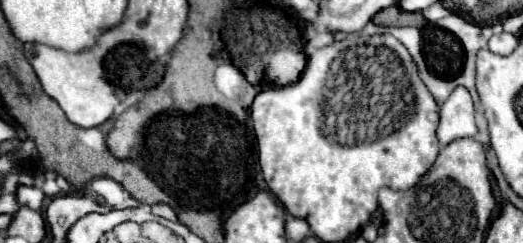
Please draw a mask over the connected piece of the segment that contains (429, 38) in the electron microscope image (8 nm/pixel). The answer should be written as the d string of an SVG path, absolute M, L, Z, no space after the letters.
M427 23L421 29L421 35L423 35L423 55L427 63L433 67L433 73L443 79L459 77L461 73L457 71L463 69L461 59L465 59L461 57L463 41L455 37L451 31L431 23Z

